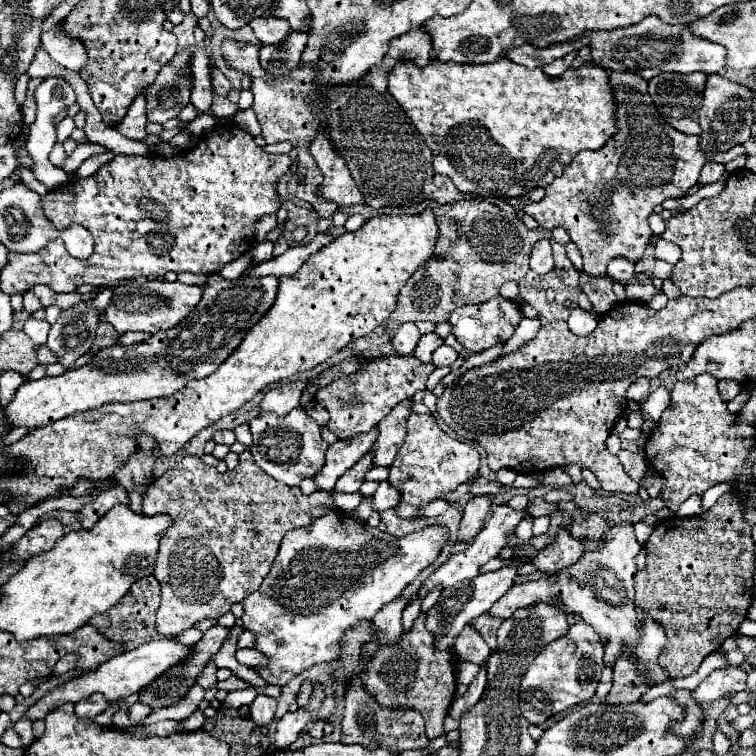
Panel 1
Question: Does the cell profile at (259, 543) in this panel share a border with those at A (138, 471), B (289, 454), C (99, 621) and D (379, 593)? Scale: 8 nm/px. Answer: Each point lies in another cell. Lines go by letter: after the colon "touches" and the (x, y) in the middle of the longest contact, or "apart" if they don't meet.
A: touches (145, 495)
B: touches (267, 473)
C: touches (159, 603)
D: touches (277, 551)

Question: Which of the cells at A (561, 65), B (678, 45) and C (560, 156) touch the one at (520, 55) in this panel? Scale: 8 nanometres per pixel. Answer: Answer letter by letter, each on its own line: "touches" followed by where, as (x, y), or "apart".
A: touches (559, 57)
B: touches (587, 38)
C: touches (522, 64)

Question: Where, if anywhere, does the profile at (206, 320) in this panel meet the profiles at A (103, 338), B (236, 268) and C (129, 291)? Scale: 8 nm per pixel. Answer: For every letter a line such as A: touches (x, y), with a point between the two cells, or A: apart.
A: touches (105, 347)
B: touches (230, 279)
C: touches (184, 318)

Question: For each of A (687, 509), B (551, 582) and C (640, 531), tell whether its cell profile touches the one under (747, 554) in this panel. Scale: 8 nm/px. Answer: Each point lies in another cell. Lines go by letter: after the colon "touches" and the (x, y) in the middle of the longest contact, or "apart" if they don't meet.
A: touches (689, 517)
B: touches (665, 645)
C: touches (648, 536)

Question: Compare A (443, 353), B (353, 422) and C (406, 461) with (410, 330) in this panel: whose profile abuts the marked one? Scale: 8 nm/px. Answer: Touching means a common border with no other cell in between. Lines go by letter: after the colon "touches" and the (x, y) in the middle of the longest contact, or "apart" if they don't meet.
A: apart
B: touches (404, 354)
C: apart

